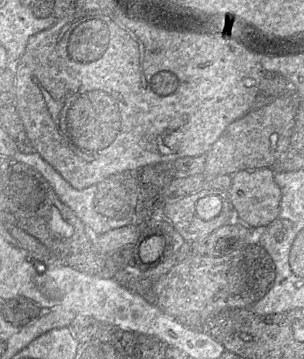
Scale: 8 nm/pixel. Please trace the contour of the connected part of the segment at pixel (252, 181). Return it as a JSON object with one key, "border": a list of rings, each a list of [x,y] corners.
{"border":[[[273,168],[241,170],[232,175],[228,191],[234,220],[251,229],[265,228],[280,213],[282,193]]]}

